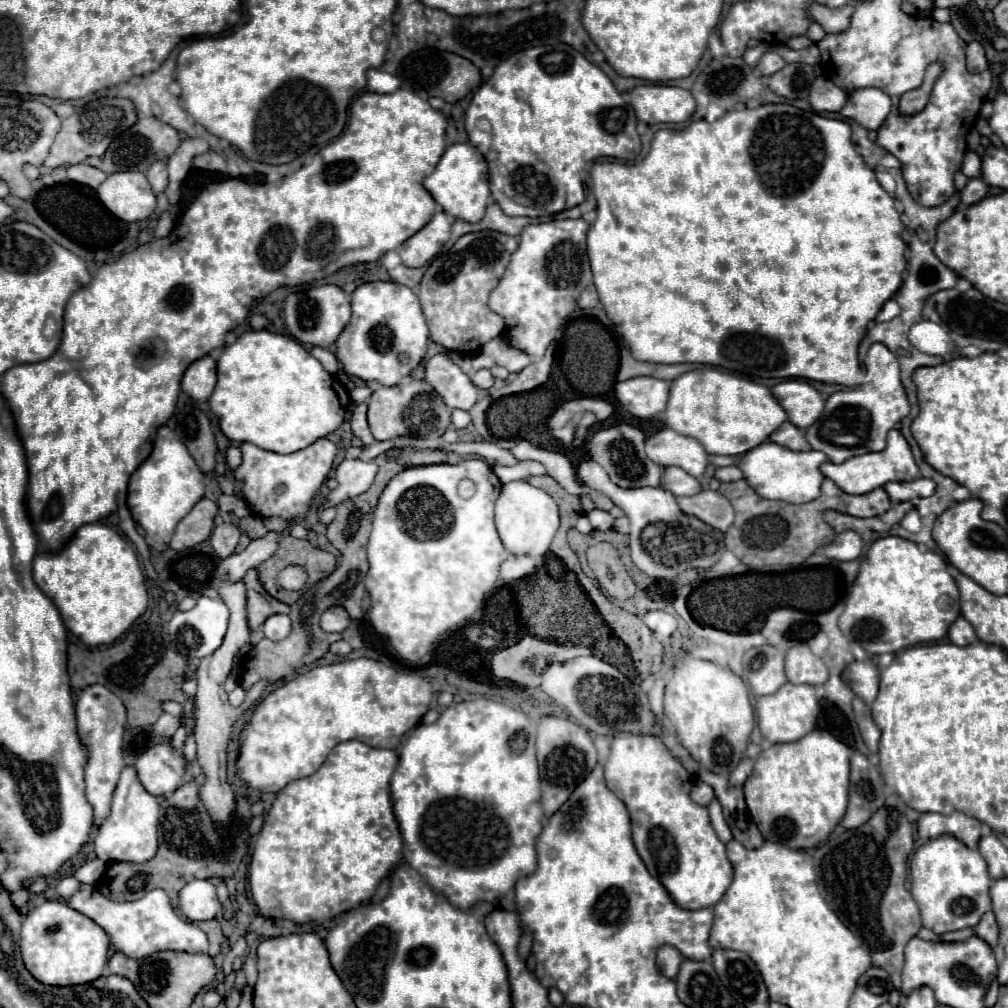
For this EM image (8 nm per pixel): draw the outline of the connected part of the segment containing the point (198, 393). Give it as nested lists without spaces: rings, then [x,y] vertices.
[[[206,355],[194,361],[184,377],[182,377],[182,391],[186,391],[194,401],[206,401],[216,385],[216,361]]]

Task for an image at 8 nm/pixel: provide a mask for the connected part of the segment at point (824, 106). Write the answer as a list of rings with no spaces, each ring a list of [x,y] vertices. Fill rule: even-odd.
[[[818,77],[814,81],[810,97],[808,97],[812,109],[818,111],[818,113],[840,111],[842,105],[846,103],[846,99],[848,99],[848,95],[840,87],[836,87],[830,79],[826,79],[826,77]]]

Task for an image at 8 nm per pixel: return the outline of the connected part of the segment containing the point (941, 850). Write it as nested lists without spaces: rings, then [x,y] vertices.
[[[942,835],[936,837],[914,853],[910,861],[912,875],[912,897],[920,909],[922,925],[942,935],[948,931],[958,931],[964,927],[976,927],[990,905],[990,875],[986,869],[986,861],[978,849],[970,849],[962,845],[956,837]]]

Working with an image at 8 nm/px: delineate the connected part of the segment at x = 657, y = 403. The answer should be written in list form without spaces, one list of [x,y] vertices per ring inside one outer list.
[[[634,377],[622,381],[614,387],[620,405],[634,417],[648,419],[666,409],[672,381],[662,381],[654,377]]]

